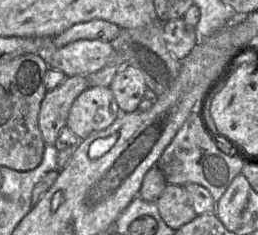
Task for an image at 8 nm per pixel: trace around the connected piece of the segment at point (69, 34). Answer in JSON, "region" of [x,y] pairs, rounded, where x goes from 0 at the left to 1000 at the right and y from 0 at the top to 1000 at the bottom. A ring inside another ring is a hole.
{"region":[[[360,81],[264,119],[233,149],[205,162],[205,187],[229,209],[302,170],[430,179],[457,153],[461,136],[465,115],[442,98],[391,81]]]}

